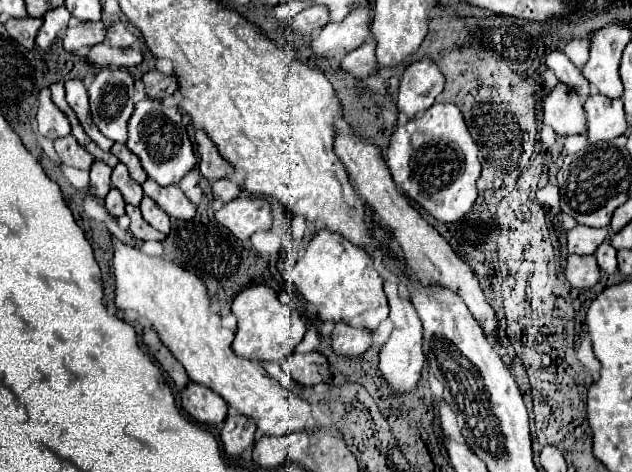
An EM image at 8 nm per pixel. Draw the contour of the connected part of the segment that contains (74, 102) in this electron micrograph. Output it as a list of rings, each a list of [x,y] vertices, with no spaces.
[[[67,80],[65,82],[65,90],[67,90],[67,102],[73,108],[73,112],[77,114],[85,134],[89,138],[93,138],[93,142],[101,148],[101,150],[109,150],[113,146],[113,142],[109,138],[103,138],[103,134],[99,132],[99,128],[93,124],[91,120],[91,112],[89,112],[89,98],[87,98],[87,88],[83,86],[81,80]]]

